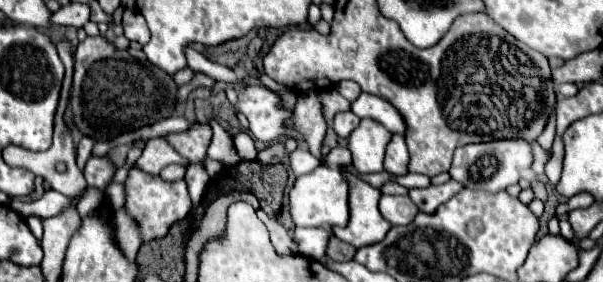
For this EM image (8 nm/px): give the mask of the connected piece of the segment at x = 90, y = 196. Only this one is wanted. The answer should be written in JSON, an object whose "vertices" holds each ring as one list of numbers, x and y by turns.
{"vertices":[[87,187,85,195,77,204,77,211,81,218,89,215,102,204,104,193,94,187]]}

